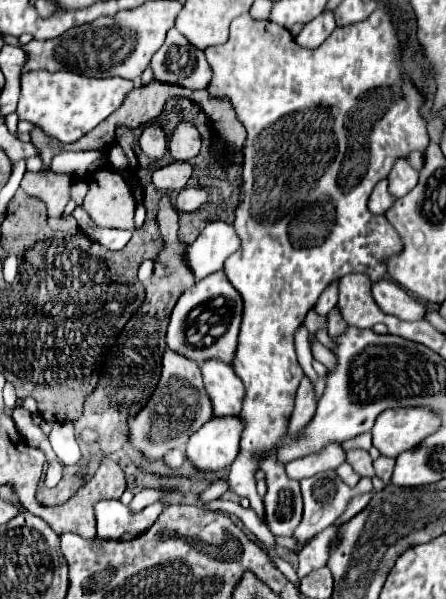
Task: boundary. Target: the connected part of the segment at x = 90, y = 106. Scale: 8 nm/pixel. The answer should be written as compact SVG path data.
M27 72L21 76L21 96L17 106L19 120L33 122L43 128L45 134L59 142L77 142L99 122L103 122L113 110L117 110L135 84L123 78L87 78L71 72Z

